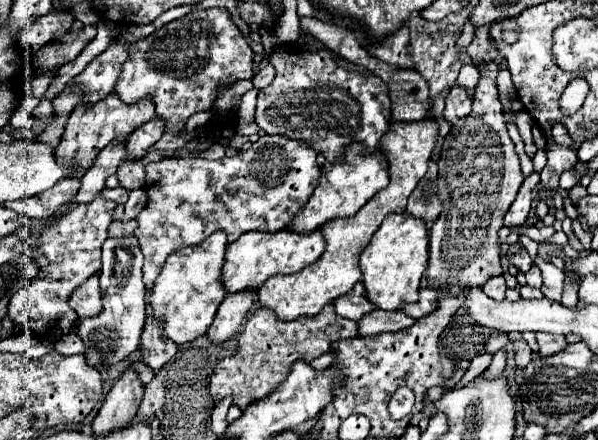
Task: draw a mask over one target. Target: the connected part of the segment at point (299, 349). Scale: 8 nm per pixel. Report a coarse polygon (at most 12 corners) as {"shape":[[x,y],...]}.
{"shape":[[333,305],[283,321],[261,307],[209,381],[245,409],[275,391],[357,322]]}

